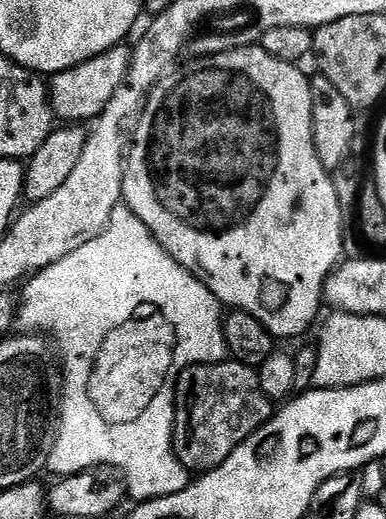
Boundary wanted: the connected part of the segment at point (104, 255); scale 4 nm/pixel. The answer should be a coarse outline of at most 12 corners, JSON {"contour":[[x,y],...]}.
{"contour":[[125,205],[25,280],[60,356],[49,470],[191,483],[174,384],[223,304]]}

